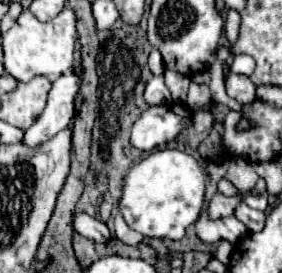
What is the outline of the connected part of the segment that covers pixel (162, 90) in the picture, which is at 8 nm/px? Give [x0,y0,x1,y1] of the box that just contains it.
[144,75,172,105]

